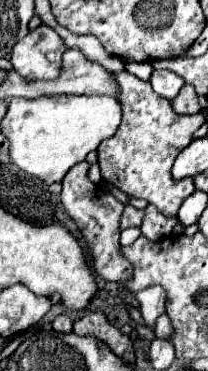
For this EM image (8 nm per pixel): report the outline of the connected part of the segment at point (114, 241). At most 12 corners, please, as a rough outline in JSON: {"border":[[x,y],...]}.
{"border":[[83,161],[63,179],[61,203],[107,281],[131,279],[121,251],[125,203],[89,182]]}

